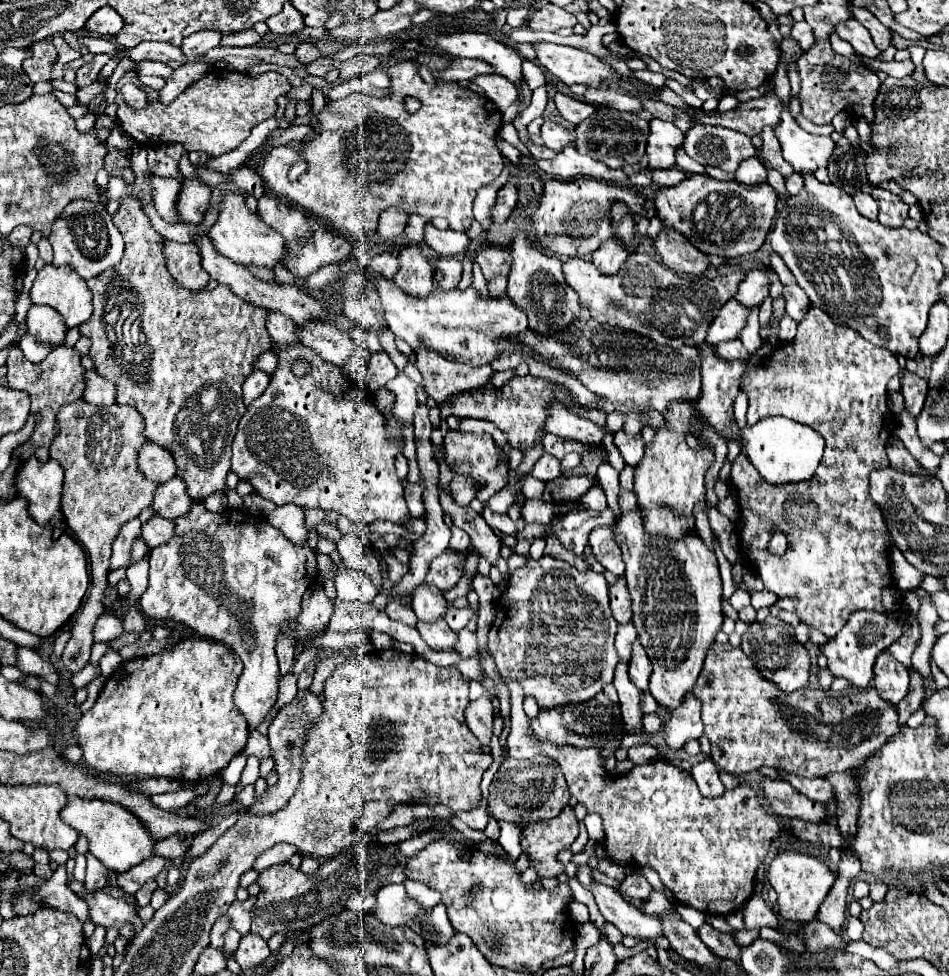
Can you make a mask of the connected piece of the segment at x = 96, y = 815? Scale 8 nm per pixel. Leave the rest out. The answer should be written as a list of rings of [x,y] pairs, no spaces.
[[[70,797],[66,807],[62,809],[60,817],[70,827],[74,827],[78,833],[88,837],[90,853],[98,861],[102,861],[102,865],[106,865],[108,869],[124,873],[124,871],[130,871],[132,867],[140,865],[148,857],[154,857],[154,847],[158,841],[150,835],[146,825],[134,813],[130,813],[126,807],[122,807],[118,803]]]

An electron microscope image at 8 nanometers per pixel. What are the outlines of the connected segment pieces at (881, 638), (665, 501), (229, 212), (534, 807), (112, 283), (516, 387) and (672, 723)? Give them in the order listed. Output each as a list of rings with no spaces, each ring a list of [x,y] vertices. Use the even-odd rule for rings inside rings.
[[[858,611],[858,613],[852,613],[848,623],[844,625],[844,629],[822,647],[822,653],[828,657],[828,667],[836,677],[844,677],[848,681],[854,681],[854,685],[868,687],[870,679],[874,677],[874,673],[872,673],[874,657],[882,649],[886,649],[894,641],[898,641],[902,635],[902,629],[904,629],[904,621],[902,621],[900,613]]]
[[[696,403],[670,405],[670,413],[666,413],[668,425],[656,431],[654,441],[646,447],[642,463],[636,465],[634,493],[638,499],[638,507],[644,515],[646,533],[654,533],[654,535],[662,535],[678,541],[696,529],[694,507],[698,501],[706,499],[704,477],[706,477],[706,471],[714,465],[714,451],[710,447],[702,451],[694,451],[686,445],[686,439],[684,439],[686,431],[692,431],[700,437],[700,433],[692,427],[692,421],[696,415],[698,415]]]
[[[224,191],[222,201],[218,203],[216,223],[210,227],[208,237],[212,245],[226,257],[236,263],[256,263],[260,267],[274,267],[284,259],[284,239],[270,227],[266,227],[256,213],[244,205],[244,197],[234,191]]]
[[[536,755],[530,761],[504,759],[500,771],[490,783],[488,793],[488,813],[498,821],[518,821],[524,825],[526,821],[538,821],[546,817],[554,817],[560,807],[566,805],[570,793],[566,787],[564,773],[560,765],[546,755]]]
[[[124,197],[114,213],[114,225],[120,229],[126,249],[118,265],[112,265],[100,277],[88,283],[94,297],[94,313],[78,329],[92,339],[90,359],[96,371],[116,385],[116,401],[134,405],[146,421],[146,437],[152,443],[166,447],[178,465],[178,477],[186,481],[190,497],[196,501],[226,489],[226,475],[230,471],[230,445],[240,417],[246,411],[242,401],[242,383],[254,369],[260,353],[272,349],[272,337],[266,331],[268,313],[254,307],[234,293],[230,287],[218,285],[214,291],[192,295],[178,285],[164,269],[162,235],[154,231],[142,205],[134,197]]]
[[[512,377],[504,387],[496,389],[492,385],[486,385],[482,389],[474,389],[470,393],[462,393],[454,399],[454,405],[452,405],[452,415],[456,417],[472,417],[472,419],[486,419],[486,421],[492,421],[498,429],[502,429],[508,437],[508,443],[512,447],[524,447],[526,451],[526,443],[534,441],[536,439],[536,433],[540,431],[540,427],[544,425],[544,419],[546,419],[546,413],[544,413],[544,401],[546,399],[554,399],[552,395],[552,383],[548,379],[538,379],[538,377]]]
[[[688,693],[682,701],[682,705],[670,713],[664,715],[666,719],[666,743],[674,749],[682,749],[682,745],[690,739],[700,739],[704,725],[700,719],[700,701]]]

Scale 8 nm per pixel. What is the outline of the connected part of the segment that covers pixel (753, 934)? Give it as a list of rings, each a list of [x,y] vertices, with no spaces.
[[[760,928],[752,930],[743,929],[741,931],[734,931],[732,936],[740,947],[744,947],[750,945],[754,939],[759,937],[759,932]]]

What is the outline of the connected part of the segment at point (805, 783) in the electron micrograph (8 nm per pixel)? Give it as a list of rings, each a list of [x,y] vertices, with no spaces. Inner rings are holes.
[[[778,771],[778,775],[780,775],[780,779],[788,781],[794,789],[804,793],[812,801],[826,803],[834,795],[834,789],[826,779],[804,779],[804,777],[788,773],[788,771]]]

